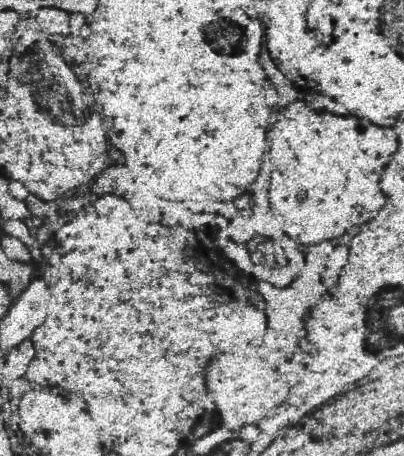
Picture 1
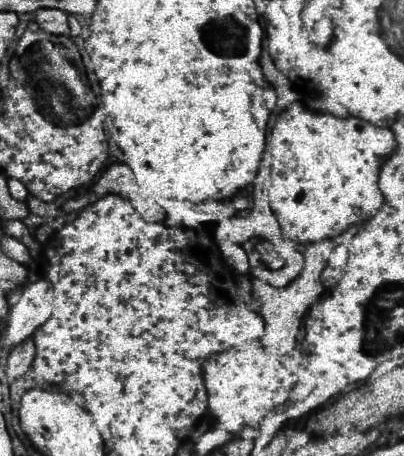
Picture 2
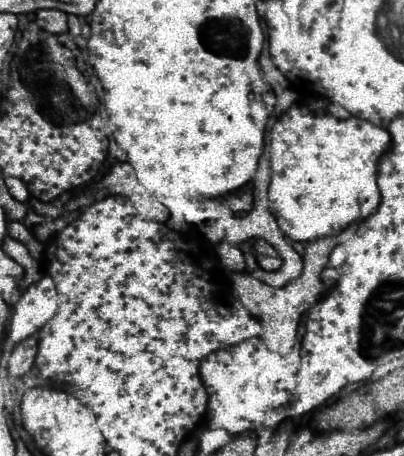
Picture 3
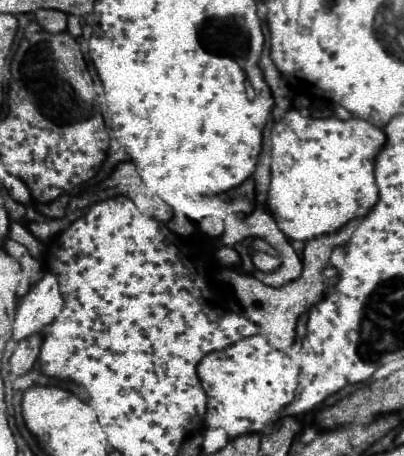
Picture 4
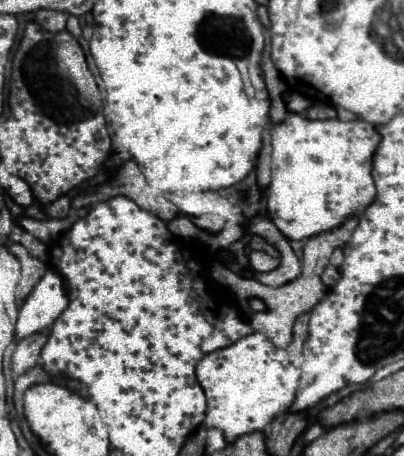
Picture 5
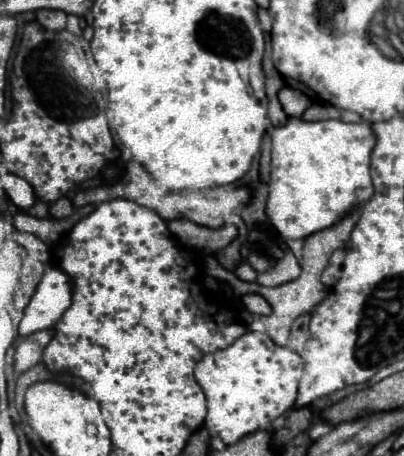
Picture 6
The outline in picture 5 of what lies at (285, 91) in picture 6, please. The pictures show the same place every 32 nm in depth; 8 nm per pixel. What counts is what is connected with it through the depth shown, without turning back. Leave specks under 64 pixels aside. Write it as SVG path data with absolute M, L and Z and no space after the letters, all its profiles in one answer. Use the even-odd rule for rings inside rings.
M286 94L290 114L272 128L272 182L268 188L268 214L278 226L278 230L290 240L306 240L320 232L338 228L344 220L360 216L368 204L376 198L376 186L372 180L372 156L378 148L380 134L376 126L364 120L342 122L338 118L330 120L310 120L302 114L306 106L300 94Z

